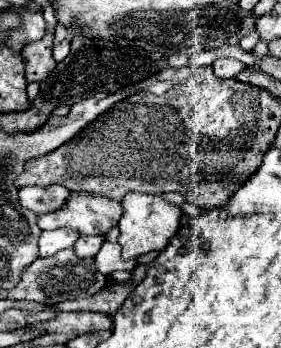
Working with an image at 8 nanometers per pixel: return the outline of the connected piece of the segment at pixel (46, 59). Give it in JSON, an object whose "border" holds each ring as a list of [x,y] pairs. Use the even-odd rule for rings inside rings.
{"border":[[[46,33],[42,39],[28,43],[22,49],[22,55],[26,57],[26,79],[28,81],[40,83],[56,67],[56,61],[52,59],[52,41],[54,41],[54,35]]]}

